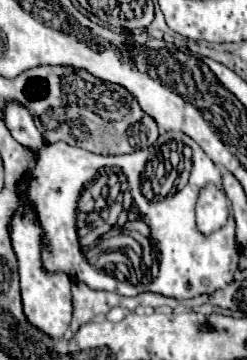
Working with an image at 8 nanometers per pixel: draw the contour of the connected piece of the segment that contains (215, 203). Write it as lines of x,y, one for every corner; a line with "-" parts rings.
215,185
203,187
197,201
197,229
203,235
211,235
225,225
227,215
229,215
229,201
223,189

